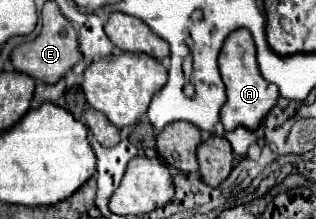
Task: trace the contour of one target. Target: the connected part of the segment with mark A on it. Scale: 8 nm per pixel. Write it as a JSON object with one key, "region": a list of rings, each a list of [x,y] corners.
{"region":[[[236,29],[226,37],[222,51],[218,55],[218,67],[220,67],[222,81],[226,85],[226,97],[228,97],[224,107],[220,109],[220,121],[222,121],[224,129],[234,131],[238,125],[248,127],[248,129],[256,129],[260,125],[260,121],[268,115],[268,111],[276,105],[278,87],[268,83],[260,75],[258,63],[256,63],[254,41],[252,41],[248,29]]]}

